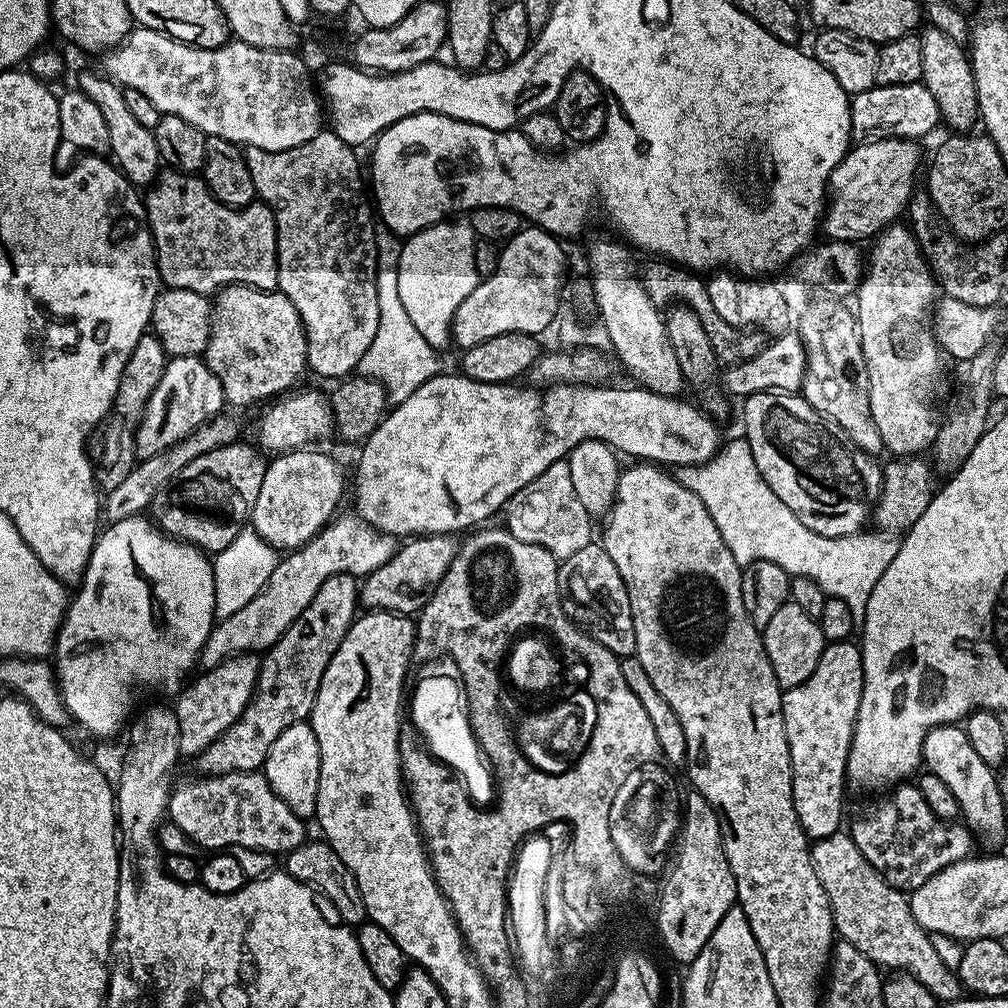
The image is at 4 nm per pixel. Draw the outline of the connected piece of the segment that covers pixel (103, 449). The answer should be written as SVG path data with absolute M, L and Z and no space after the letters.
M145 334L138 338L138 346L134 346L134 354L130 354L130 362L126 362L126 370L122 370L122 378L118 382L118 394L112 403L111 415L102 425L104 437L100 440L100 453L94 456L94 471L96 486L101 493L122 486L122 481L128 477L130 470L134 470L138 463L136 454L136 431L144 413L146 402L150 394L154 394L154 386L162 382L164 367L168 365L170 357L164 351L162 342L155 334Z

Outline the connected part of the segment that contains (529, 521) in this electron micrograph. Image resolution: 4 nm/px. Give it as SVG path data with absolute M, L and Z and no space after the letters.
M565 459L554 462L538 478L528 483L518 494L514 494L505 504L505 514L504 526L512 537L550 550L557 560L570 560L594 538L593 519L582 502L578 502L571 483L569 464Z

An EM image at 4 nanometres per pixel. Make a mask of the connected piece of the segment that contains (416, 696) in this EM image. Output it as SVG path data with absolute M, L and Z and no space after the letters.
M450 674L426 676L419 680L413 694L411 691L409 702L412 720L424 736L429 753L440 763L447 765L453 773L458 772L456 774L474 804L491 805L496 796L495 777L491 767L485 762L483 752L469 724L459 681Z

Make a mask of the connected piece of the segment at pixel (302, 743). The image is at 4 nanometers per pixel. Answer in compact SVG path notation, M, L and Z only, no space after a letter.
M301 722L294 726L286 726L278 738L274 738L274 746L270 746L270 754L266 754L263 769L268 785L298 814L300 819L308 822L316 815L318 806L318 782L320 781L320 747L311 723Z

